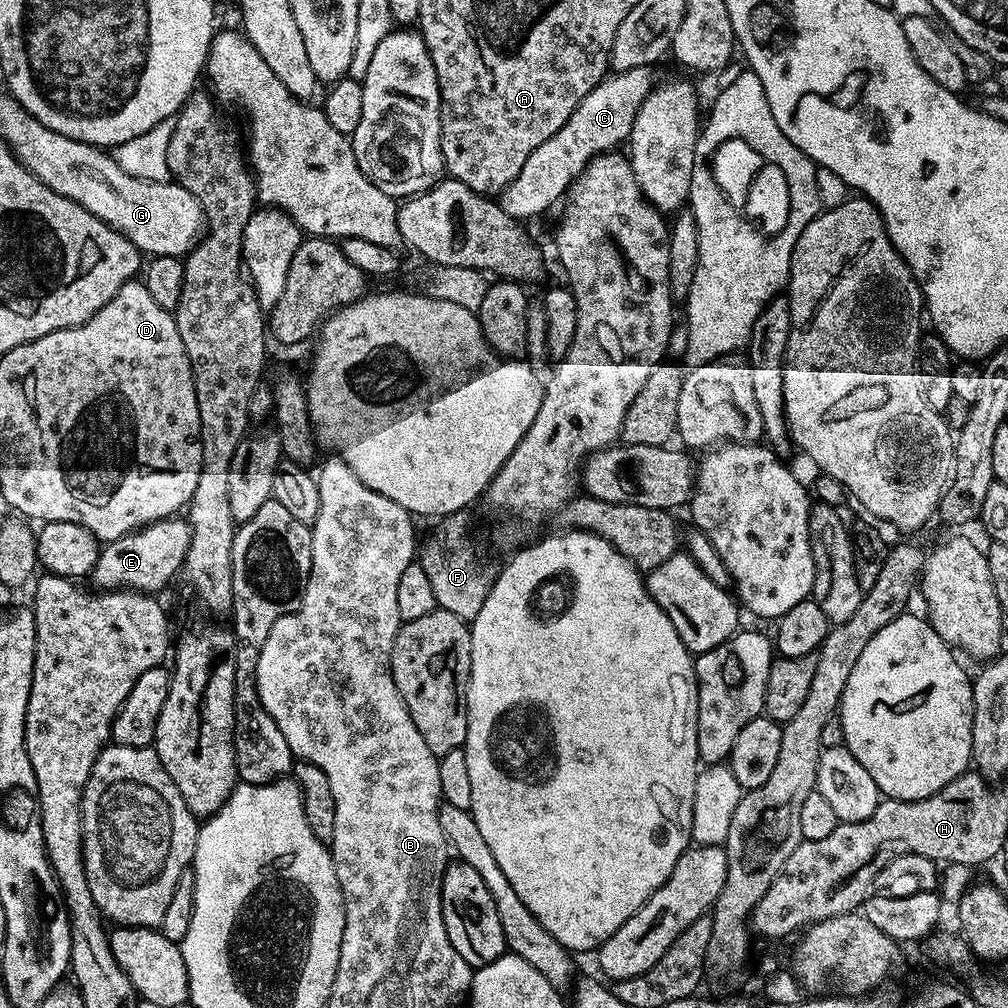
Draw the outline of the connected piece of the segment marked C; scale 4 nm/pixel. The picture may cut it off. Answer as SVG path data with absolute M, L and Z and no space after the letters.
M647 67L612 72L605 76L598 86L594 86L594 90L590 90L590 94L586 94L586 98L578 102L574 114L566 118L562 130L558 130L558 134L550 134L550 138L546 138L546 142L542 142L542 146L538 146L538 150L534 150L534 154L526 158L526 166L522 166L522 174L518 174L518 178L514 178L514 182L510 182L504 187L503 192L499 193L498 203L502 206L502 210L506 210L506 214L521 222L528 222L531 216L542 215L559 196L561 199L567 193L578 178L578 174L591 162L593 156L601 156L603 152L619 149L621 147L619 144L623 140L625 143L631 137L634 118L642 102L646 102L646 98L653 90L652 71L651 67Z

